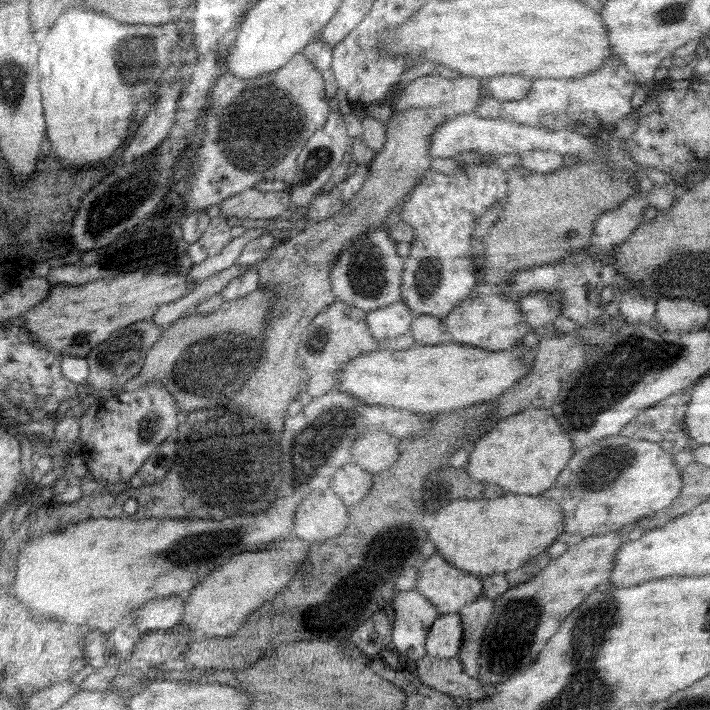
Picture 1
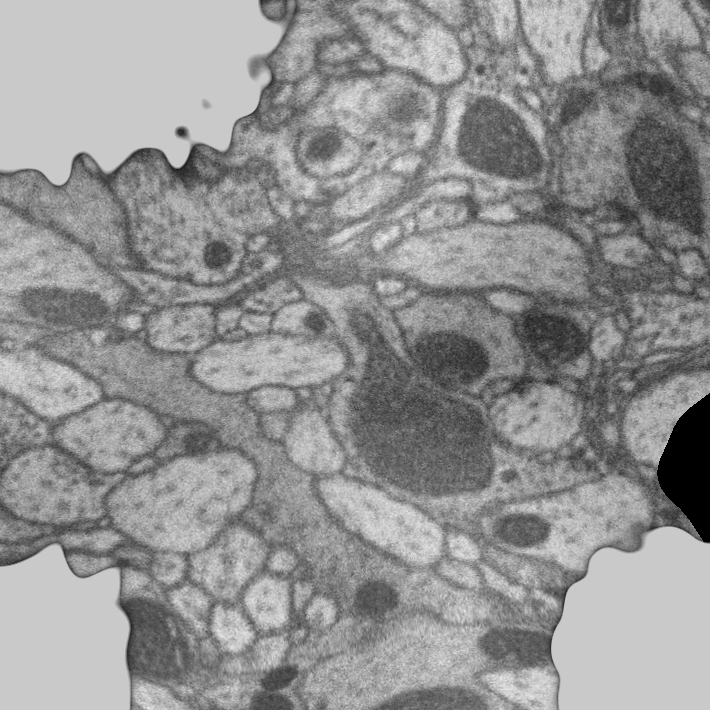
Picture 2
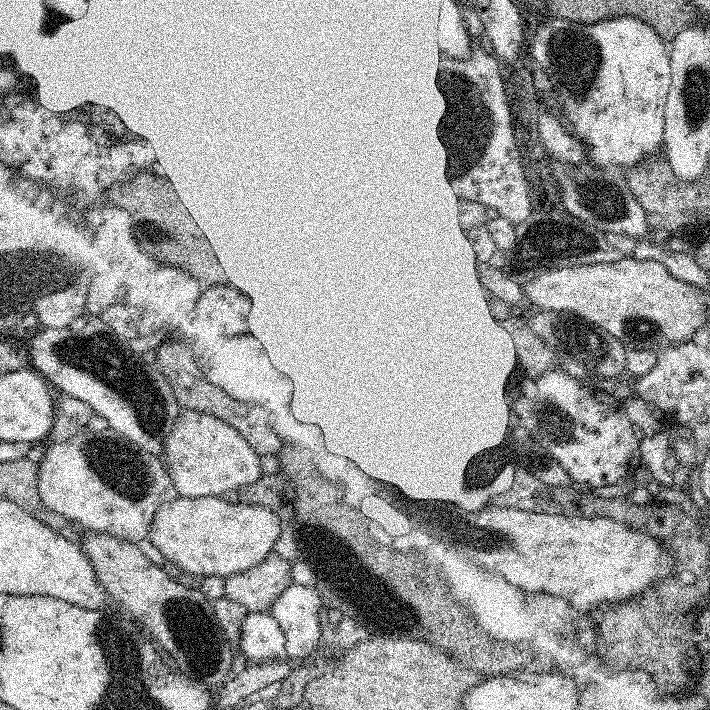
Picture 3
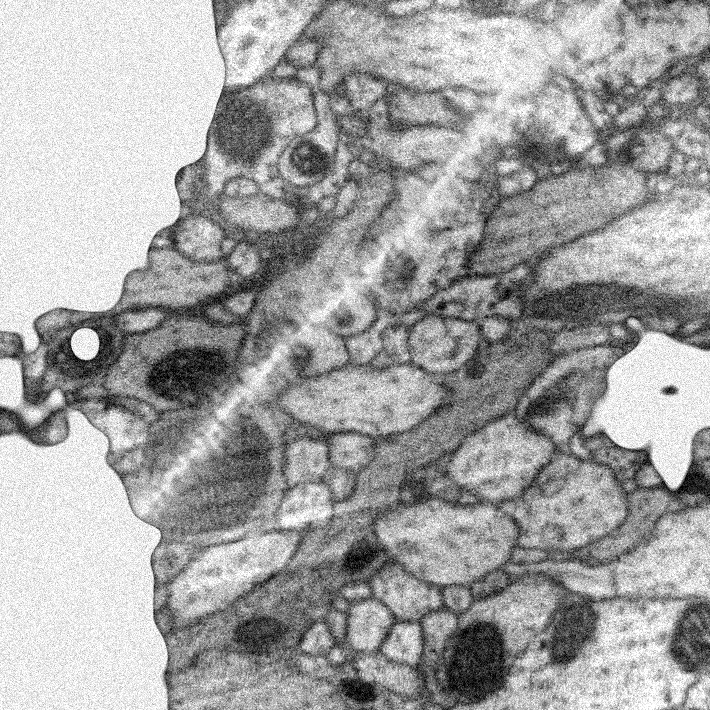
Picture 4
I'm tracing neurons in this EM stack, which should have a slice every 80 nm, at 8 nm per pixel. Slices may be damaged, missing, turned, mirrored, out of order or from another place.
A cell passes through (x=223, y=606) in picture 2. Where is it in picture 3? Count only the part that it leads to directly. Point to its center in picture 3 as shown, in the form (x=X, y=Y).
(x=262, y=638)

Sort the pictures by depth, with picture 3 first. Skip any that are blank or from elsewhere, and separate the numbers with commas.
3, 1, 4, 2

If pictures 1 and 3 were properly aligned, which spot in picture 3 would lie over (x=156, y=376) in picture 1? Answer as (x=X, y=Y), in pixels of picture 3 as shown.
(x=548, y=375)

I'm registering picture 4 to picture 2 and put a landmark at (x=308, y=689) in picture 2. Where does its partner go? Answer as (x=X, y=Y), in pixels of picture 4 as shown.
(x=325, y=705)

